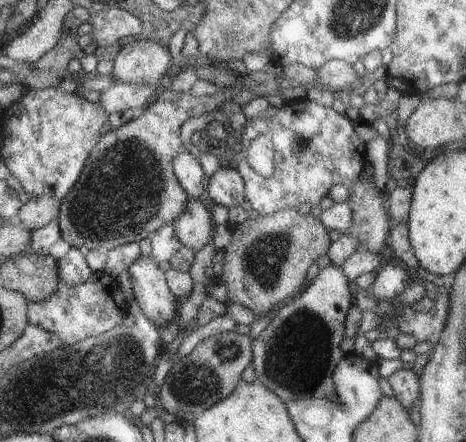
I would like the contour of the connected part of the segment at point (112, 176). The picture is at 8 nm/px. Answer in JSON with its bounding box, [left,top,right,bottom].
[55,89,230,252]

